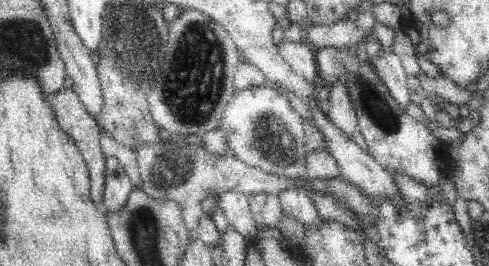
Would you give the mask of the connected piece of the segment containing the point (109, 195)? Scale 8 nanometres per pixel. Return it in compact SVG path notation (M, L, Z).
M113 156L105 157L105 182L103 200L99 203L99 210L115 212L121 209L135 188L129 176L125 173L119 160Z

